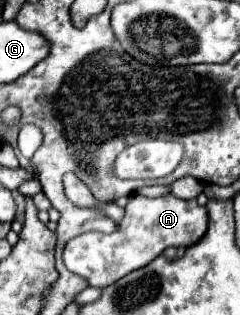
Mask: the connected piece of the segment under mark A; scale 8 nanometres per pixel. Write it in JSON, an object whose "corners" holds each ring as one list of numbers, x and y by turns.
{"corners":[[135,195,127,207,125,207,125,217,119,223,119,229,111,235,107,233,85,233,77,239,71,239,63,251,63,261,69,267,69,271,85,277,89,281,89,285,93,287,107,287,113,285,115,281,119,281,121,277,129,275,131,271,145,267,147,263,151,263,153,259,157,259,167,247,191,247,197,243,197,239,201,239,207,233,207,225,209,225,209,213,207,207,199,207,195,199,191,201,183,201,177,199,175,195,163,195,163,197,141,197]]}

